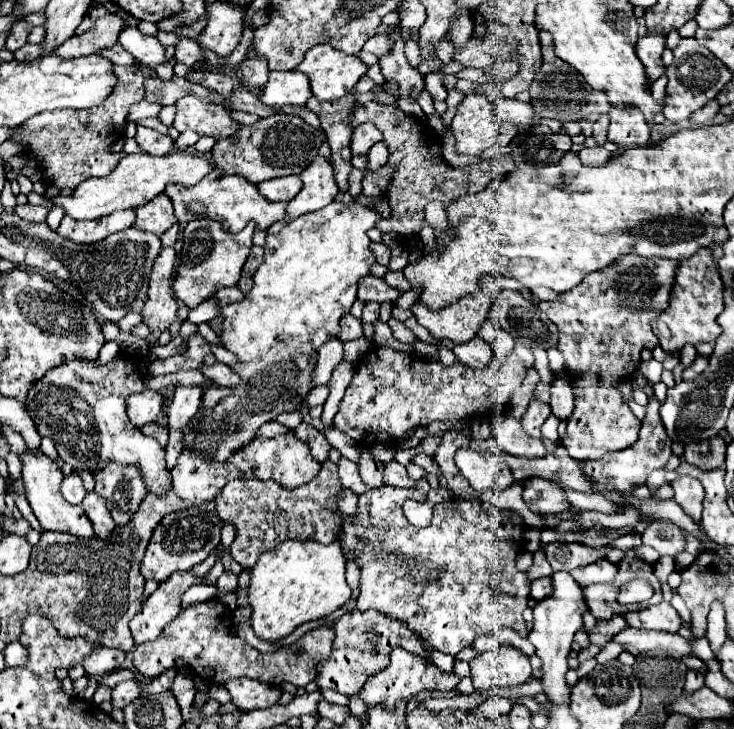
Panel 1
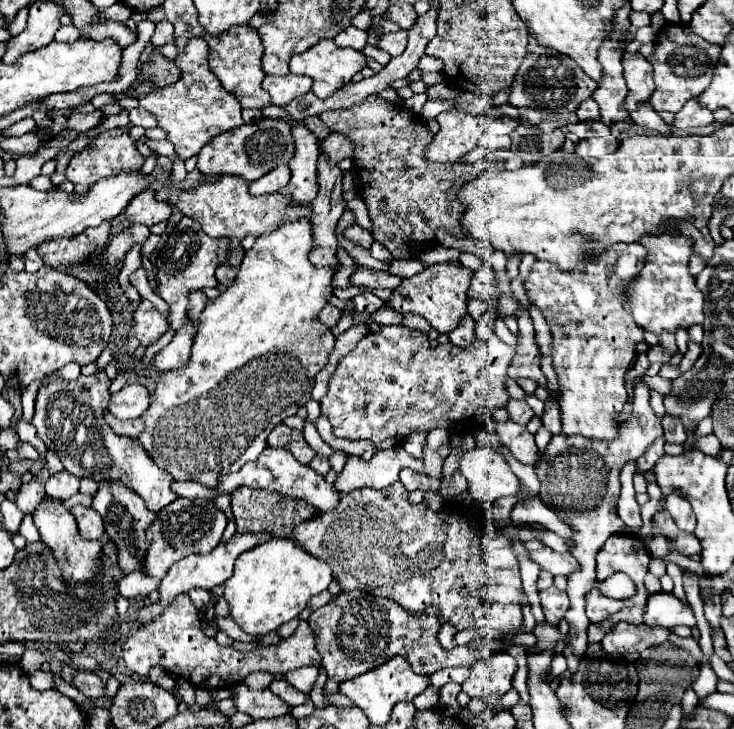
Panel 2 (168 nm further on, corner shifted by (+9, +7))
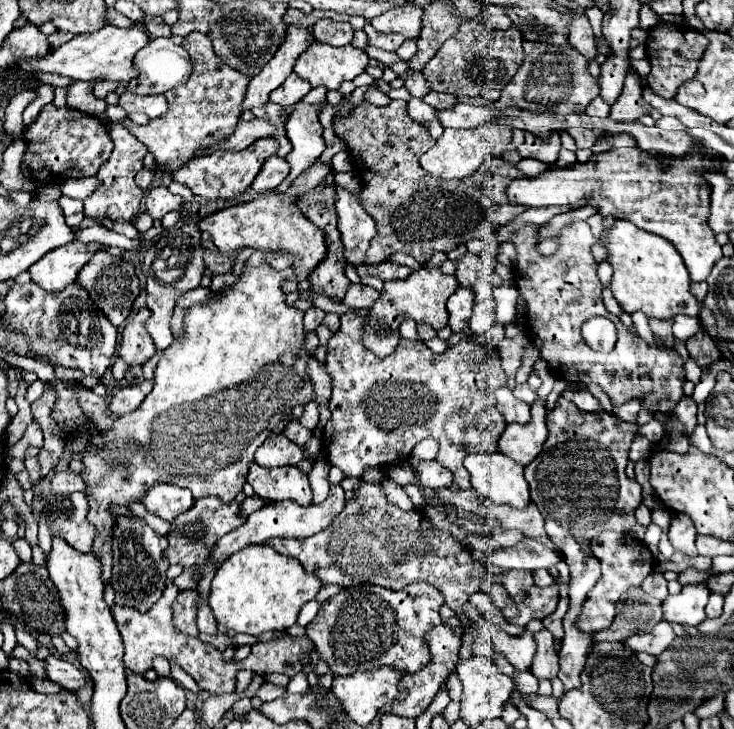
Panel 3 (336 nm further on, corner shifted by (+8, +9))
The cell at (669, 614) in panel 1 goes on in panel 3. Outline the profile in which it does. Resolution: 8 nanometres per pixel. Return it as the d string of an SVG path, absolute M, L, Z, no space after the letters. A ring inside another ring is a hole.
M690 584L680 590L676 596L668 596L662 602L662 614L666 622L678 622L686 626L700 626L706 620L706 602L708 590L704 584Z

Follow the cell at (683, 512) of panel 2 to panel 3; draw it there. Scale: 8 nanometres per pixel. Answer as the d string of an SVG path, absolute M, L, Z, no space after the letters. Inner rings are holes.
M674 514L672 522L670 522L668 538L670 538L670 544L674 546L674 550L680 550L680 552L684 552L688 556L696 556L698 554L696 546L694 546L696 528L694 528L694 522L690 520L690 516Z

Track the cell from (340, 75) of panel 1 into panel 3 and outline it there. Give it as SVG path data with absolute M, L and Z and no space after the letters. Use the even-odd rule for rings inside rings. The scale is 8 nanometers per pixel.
M322 42L310 44L294 64L294 72L308 80L312 88L324 86L326 90L338 90L340 82L354 80L368 66L368 54L354 46L326 46Z

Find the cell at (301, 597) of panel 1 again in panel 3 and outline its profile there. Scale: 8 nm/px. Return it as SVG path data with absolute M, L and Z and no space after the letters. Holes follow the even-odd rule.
M250 544L234 552L218 568L212 580L208 606L222 626L234 632L260 636L268 630L288 630L296 622L300 608L318 594L320 586L322 582L318 576L306 572L298 560L266 544Z

